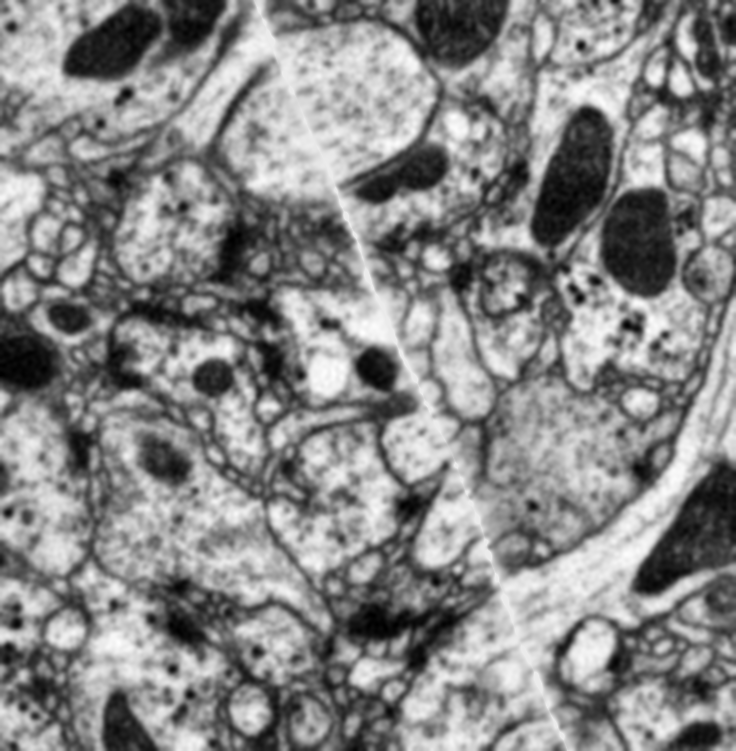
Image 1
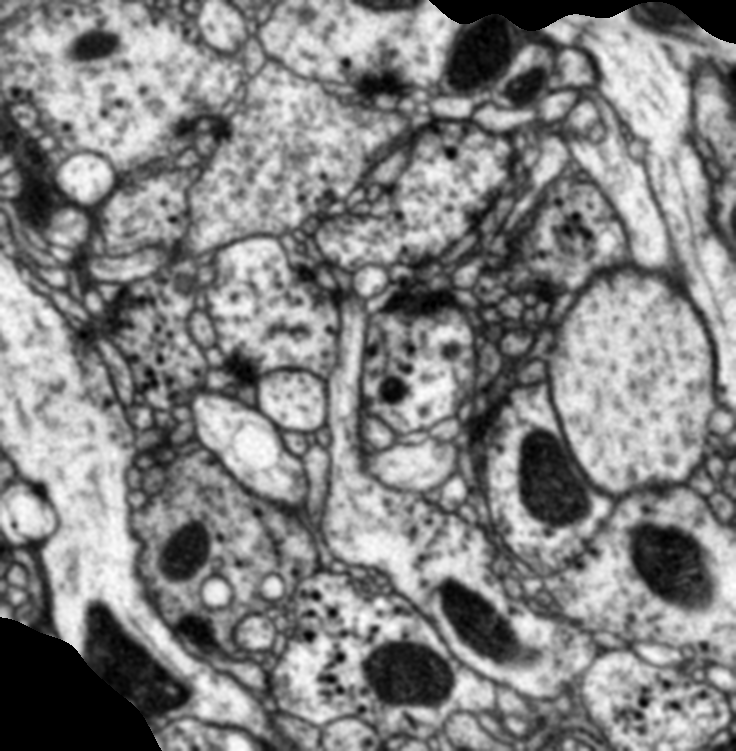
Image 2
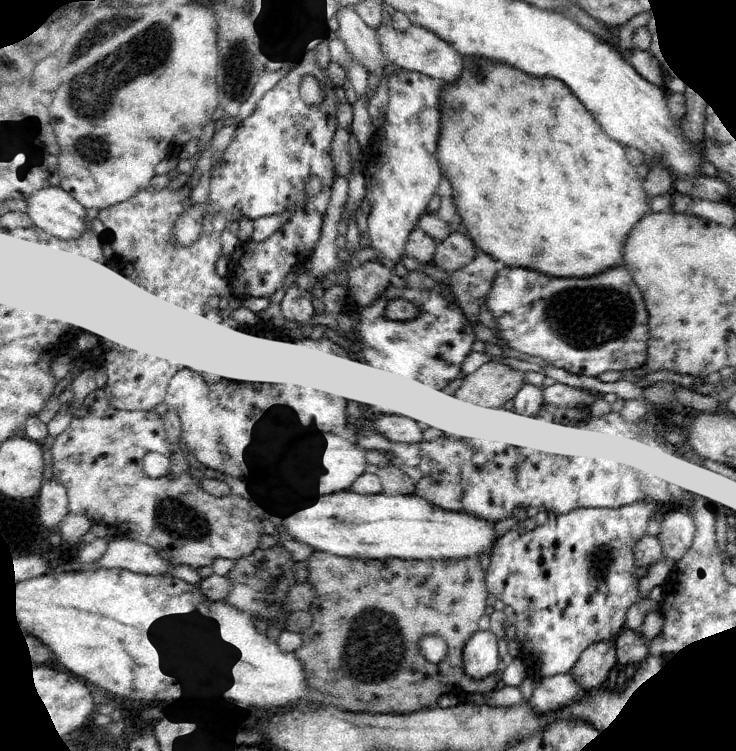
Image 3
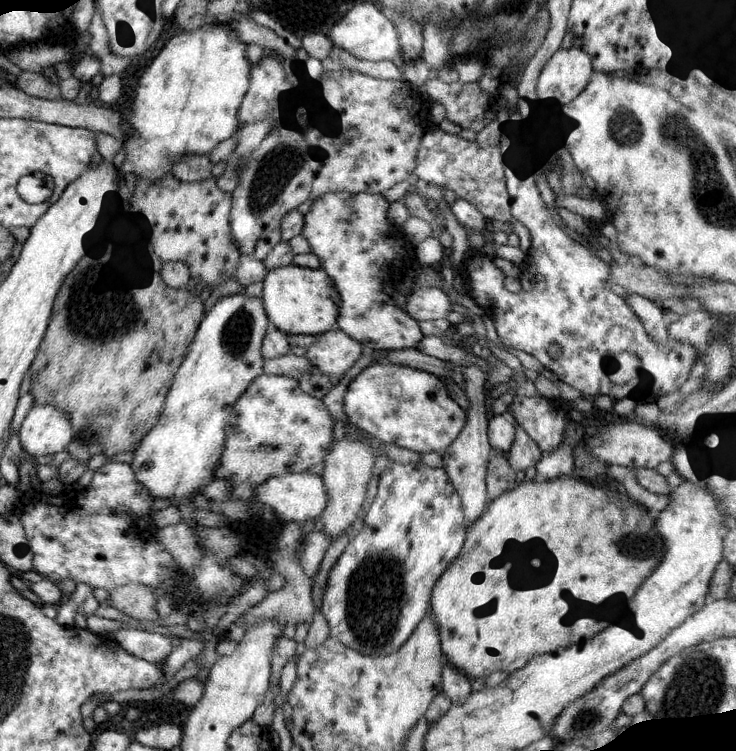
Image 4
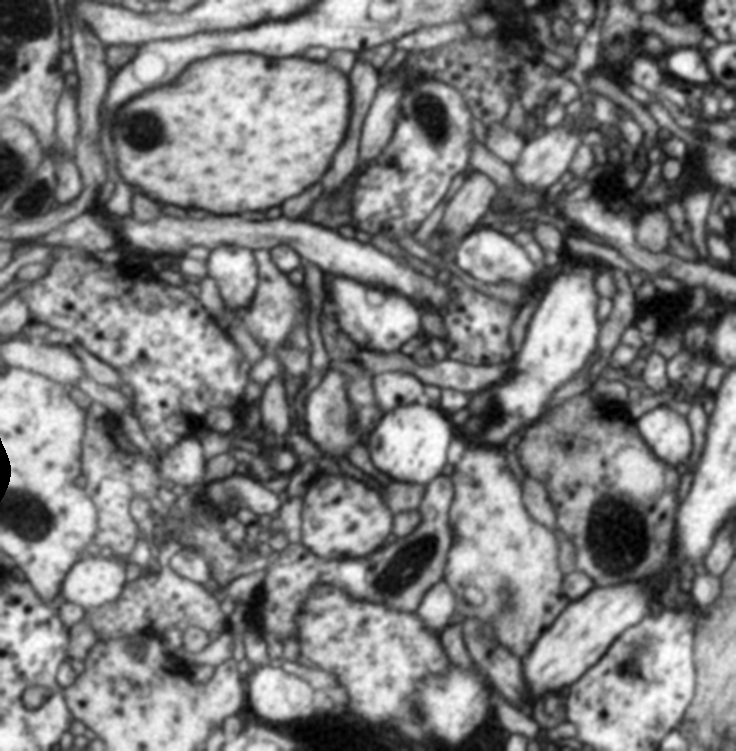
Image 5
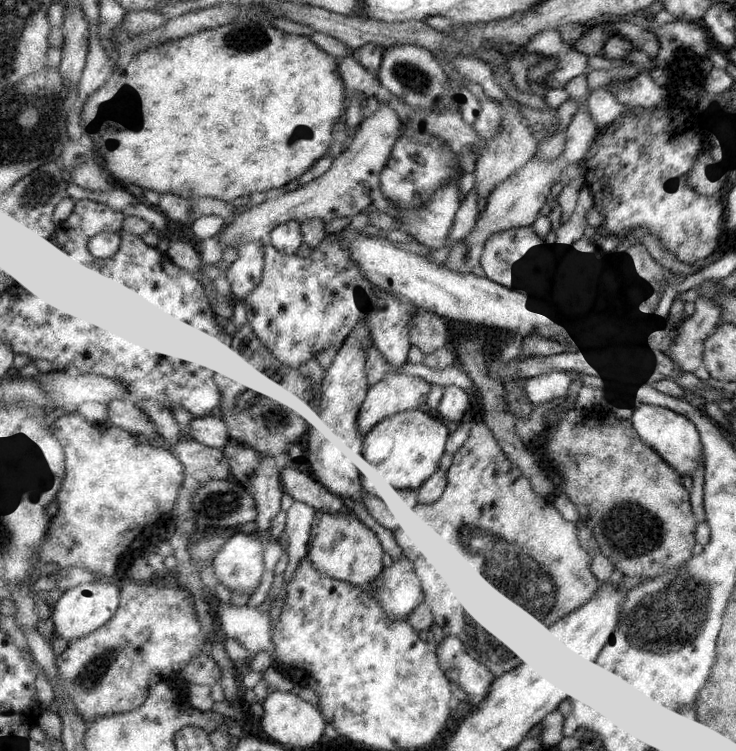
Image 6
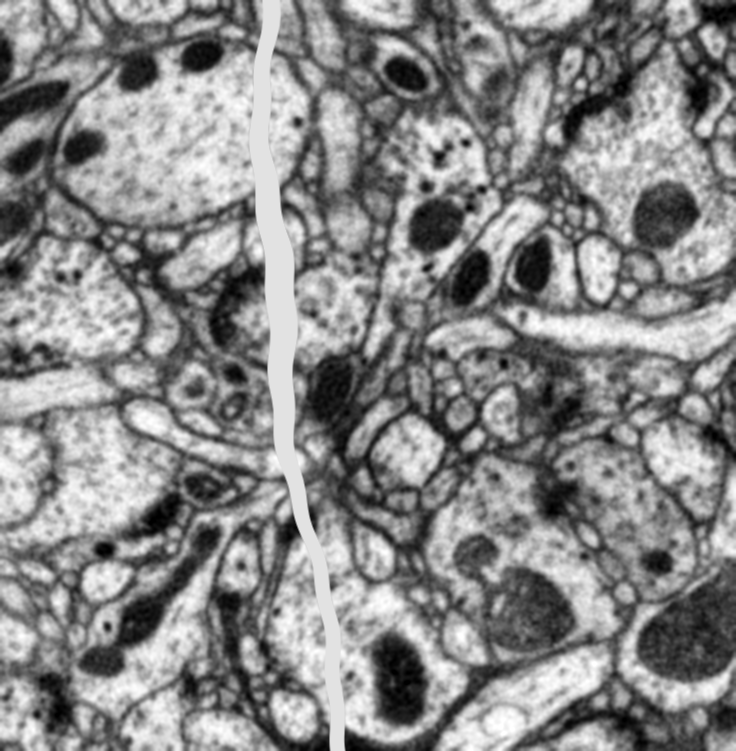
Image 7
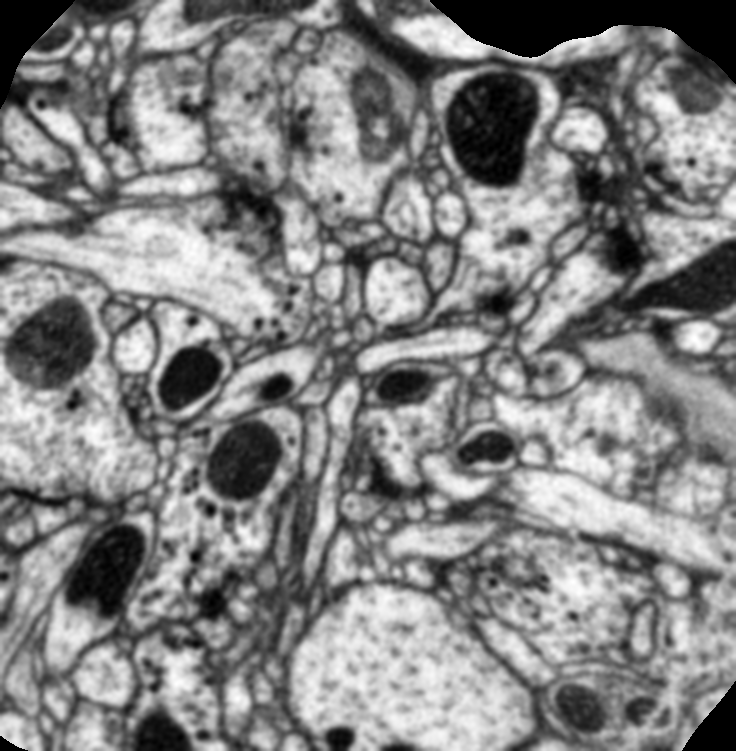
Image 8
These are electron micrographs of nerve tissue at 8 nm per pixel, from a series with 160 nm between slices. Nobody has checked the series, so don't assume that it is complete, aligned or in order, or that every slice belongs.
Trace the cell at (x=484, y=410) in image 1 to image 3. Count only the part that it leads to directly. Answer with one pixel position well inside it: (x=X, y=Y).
(x=493, y=386)

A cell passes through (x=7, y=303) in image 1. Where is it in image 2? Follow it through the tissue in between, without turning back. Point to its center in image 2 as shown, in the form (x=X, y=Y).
(x=573, y=69)

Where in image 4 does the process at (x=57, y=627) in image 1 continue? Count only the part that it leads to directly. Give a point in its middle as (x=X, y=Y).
(x=563, y=76)

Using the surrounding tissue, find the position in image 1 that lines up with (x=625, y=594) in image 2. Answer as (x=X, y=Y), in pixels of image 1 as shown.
(x=502, y=59)

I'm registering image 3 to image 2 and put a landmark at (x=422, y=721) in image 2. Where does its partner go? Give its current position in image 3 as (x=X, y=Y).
(x=636, y=583)

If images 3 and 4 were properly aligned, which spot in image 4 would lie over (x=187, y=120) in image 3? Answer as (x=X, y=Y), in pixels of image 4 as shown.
(x=634, y=225)

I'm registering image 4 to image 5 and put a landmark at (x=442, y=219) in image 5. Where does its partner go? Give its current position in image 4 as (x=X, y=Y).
(x=353, y=518)

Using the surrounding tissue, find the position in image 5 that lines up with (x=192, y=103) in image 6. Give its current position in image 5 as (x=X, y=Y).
(x=187, y=123)

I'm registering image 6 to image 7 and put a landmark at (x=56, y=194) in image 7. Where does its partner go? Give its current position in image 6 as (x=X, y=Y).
(x=81, y=170)

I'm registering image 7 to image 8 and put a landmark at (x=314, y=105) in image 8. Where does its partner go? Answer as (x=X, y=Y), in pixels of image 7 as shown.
(x=572, y=555)

